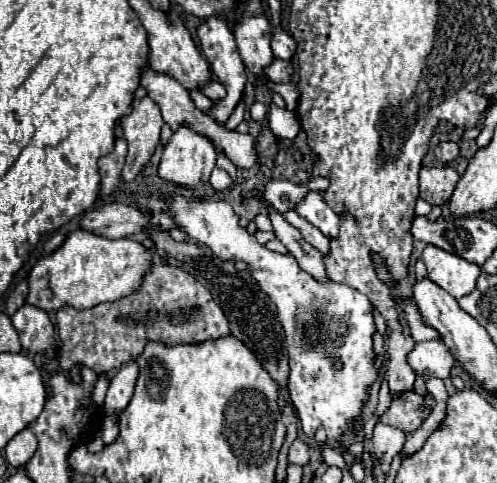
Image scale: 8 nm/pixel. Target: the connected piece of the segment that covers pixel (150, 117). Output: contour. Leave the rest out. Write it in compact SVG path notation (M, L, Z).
M150 97L132 101L132 111L122 119L124 137L128 141L126 165L122 169L124 181L132 181L140 173L142 165L152 157L160 141L162 125L162 113Z

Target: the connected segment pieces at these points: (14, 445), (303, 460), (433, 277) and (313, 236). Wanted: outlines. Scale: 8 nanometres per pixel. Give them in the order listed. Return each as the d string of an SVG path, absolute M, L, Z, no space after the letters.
M24 429L20 431L4 449L6 453L6 461L12 465L12 467L22 467L30 461L30 457L36 453L36 447L38 447L38 439L36 435L30 431L30 429Z
M294 439L294 443L288 449L288 465L306 465L310 461L310 453L312 447L306 441Z
M428 245L422 253L422 261L428 269L428 279L438 287L448 291L454 299L460 299L474 291L476 279L480 275L480 267L458 257L446 253L434 245Z
M286 211L286 213L282 213L282 217L286 217L286 221L290 221L290 225L294 225L302 233L302 237L310 245L314 245L322 255L328 253L328 239L314 225L310 225L306 219L302 219L296 211Z

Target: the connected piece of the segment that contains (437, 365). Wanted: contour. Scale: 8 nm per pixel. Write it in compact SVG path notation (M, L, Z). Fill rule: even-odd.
M434 339L434 341L416 343L414 351L408 355L408 363L424 379L428 377L448 379L450 369L454 367L454 357L440 339Z

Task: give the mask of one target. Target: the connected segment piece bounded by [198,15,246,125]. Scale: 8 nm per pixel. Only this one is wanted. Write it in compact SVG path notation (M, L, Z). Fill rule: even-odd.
M222 15L202 19L200 25L198 25L198 39L200 39L202 53L210 61L210 71L226 87L226 97L222 97L218 101L212 101L212 107L208 111L204 111L204 113L212 121L216 121L218 125L224 125L228 121L228 117L232 115L232 111L236 109L236 105L238 105L238 101L242 99L242 93L244 93L244 83L246 83L244 63L242 63L242 57L238 53L236 39L234 39L234 35L232 35L232 31L230 31L230 27L228 27L228 23L226 23L226 19Z

